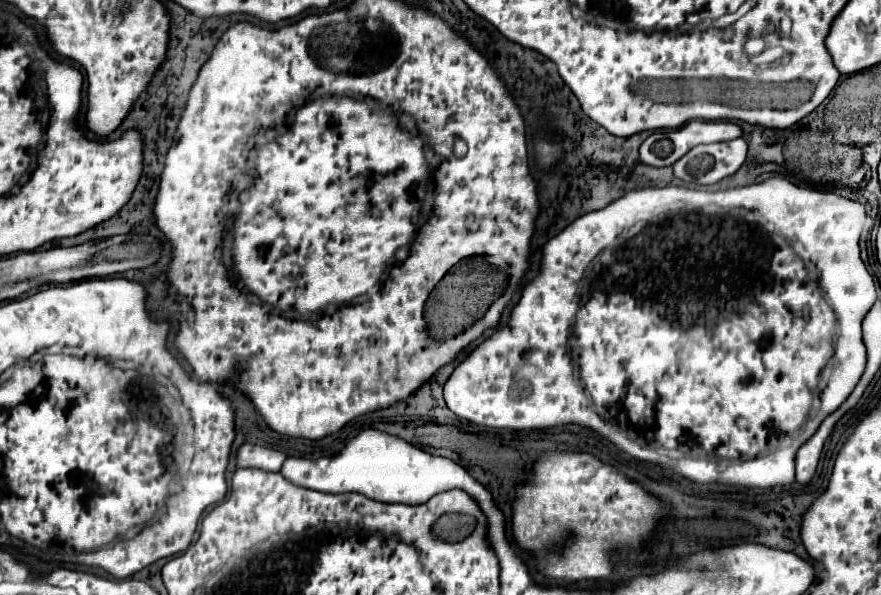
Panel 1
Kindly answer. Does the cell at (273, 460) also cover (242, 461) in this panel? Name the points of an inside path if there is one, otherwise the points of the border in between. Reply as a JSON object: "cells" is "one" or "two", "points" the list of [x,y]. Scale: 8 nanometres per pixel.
{"cells":"one","points":[[257,459]]}

